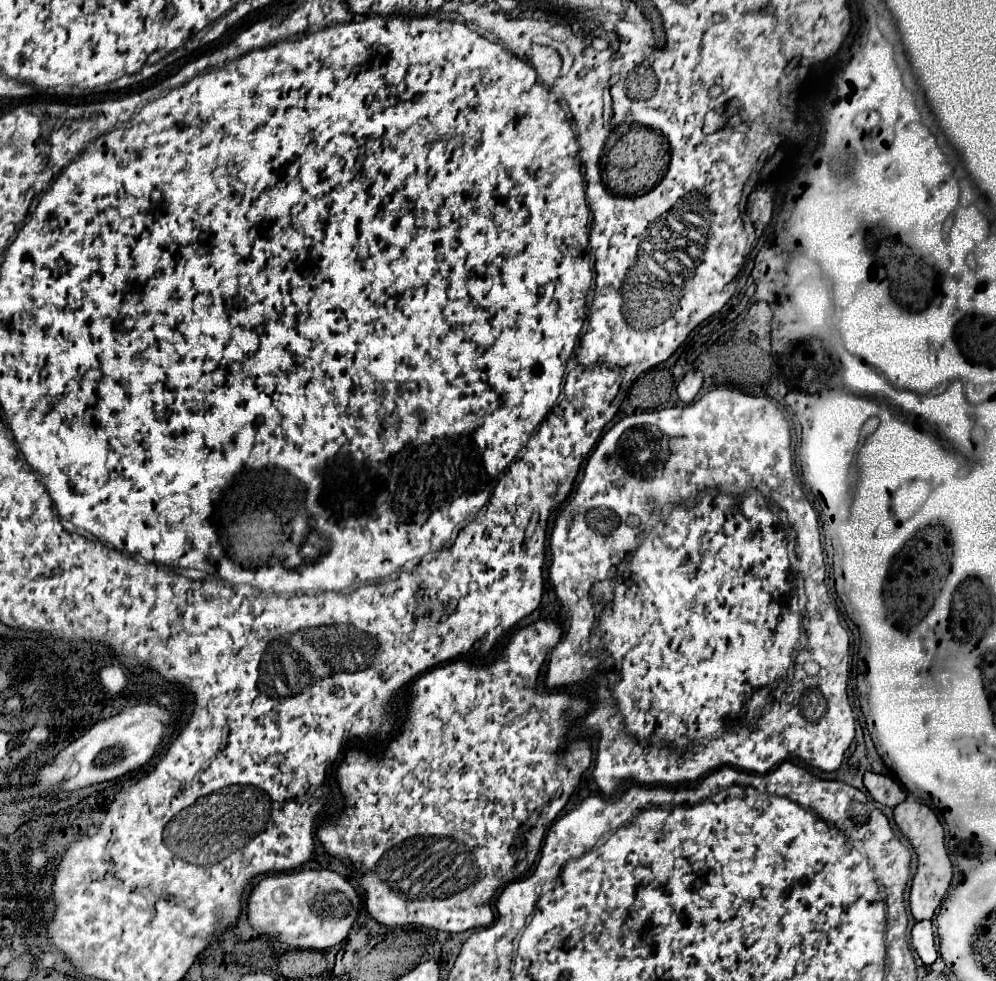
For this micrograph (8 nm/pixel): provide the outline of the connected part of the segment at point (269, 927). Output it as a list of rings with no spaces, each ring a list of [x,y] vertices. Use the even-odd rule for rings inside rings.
[[[299,870],[291,874],[265,876],[253,886],[247,914],[259,934],[269,934],[293,948],[327,950],[351,932],[359,914],[355,888],[333,870]]]

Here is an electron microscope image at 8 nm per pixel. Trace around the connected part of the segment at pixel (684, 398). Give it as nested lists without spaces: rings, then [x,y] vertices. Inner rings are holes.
[[[701,370],[687,372],[685,378],[677,384],[677,394],[679,394],[681,402],[689,404],[697,396],[697,392],[701,390],[701,386],[703,386],[703,372]]]

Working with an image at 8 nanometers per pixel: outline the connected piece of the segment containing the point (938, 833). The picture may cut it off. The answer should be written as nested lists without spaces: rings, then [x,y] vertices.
[[[921,802],[897,804],[893,808],[893,816],[895,816],[899,830],[911,840],[911,844],[917,852],[917,858],[919,858],[919,868],[917,868],[917,874],[913,876],[911,892],[909,892],[911,914],[917,922],[919,920],[931,920],[937,906],[941,904],[945,892],[949,890],[949,884],[951,884],[951,878],[953,878],[953,866],[951,866],[949,856],[947,856],[945,840],[943,840],[943,826],[937,820],[937,816],[933,814],[933,810],[925,804],[921,804]]]

